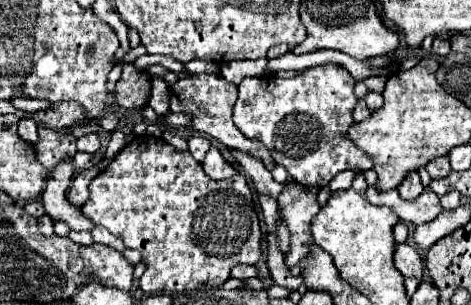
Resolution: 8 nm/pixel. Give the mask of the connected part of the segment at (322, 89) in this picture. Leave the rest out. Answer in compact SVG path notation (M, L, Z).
M326 64L294 78L244 78L238 84L234 124L244 136L266 144L276 164L284 166L296 182L324 188L342 170L373 168L370 156L358 152L354 142L346 138L348 128L354 124L354 106L354 78L350 72L342 66Z

